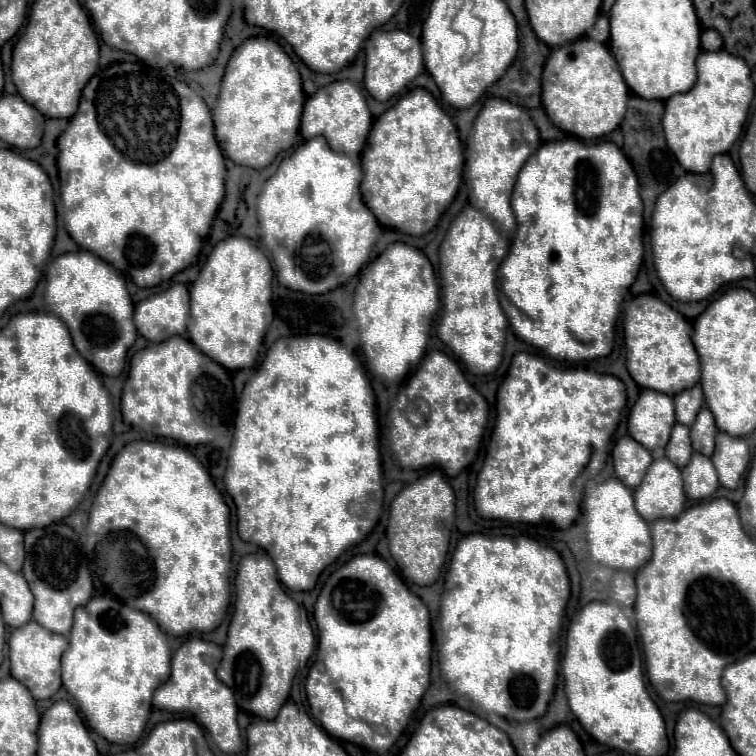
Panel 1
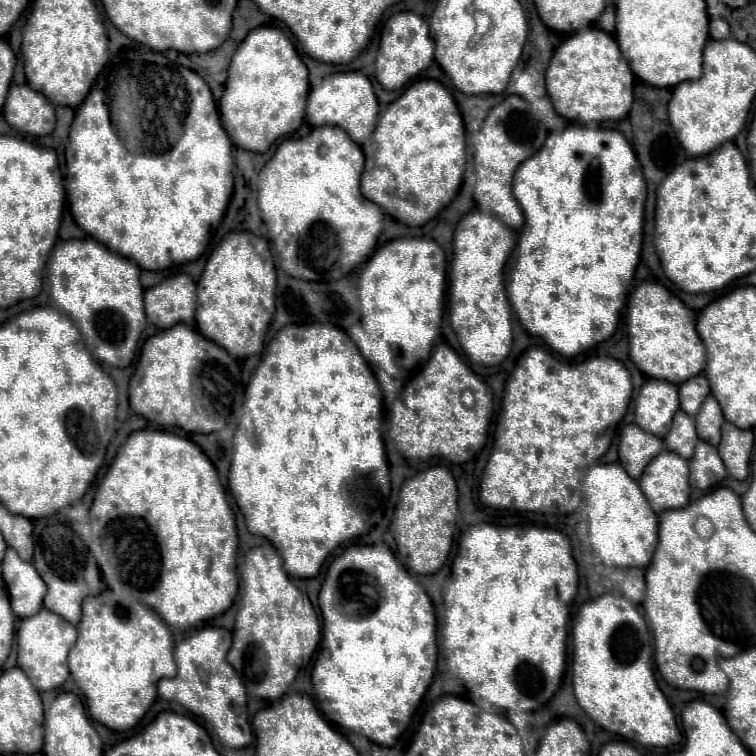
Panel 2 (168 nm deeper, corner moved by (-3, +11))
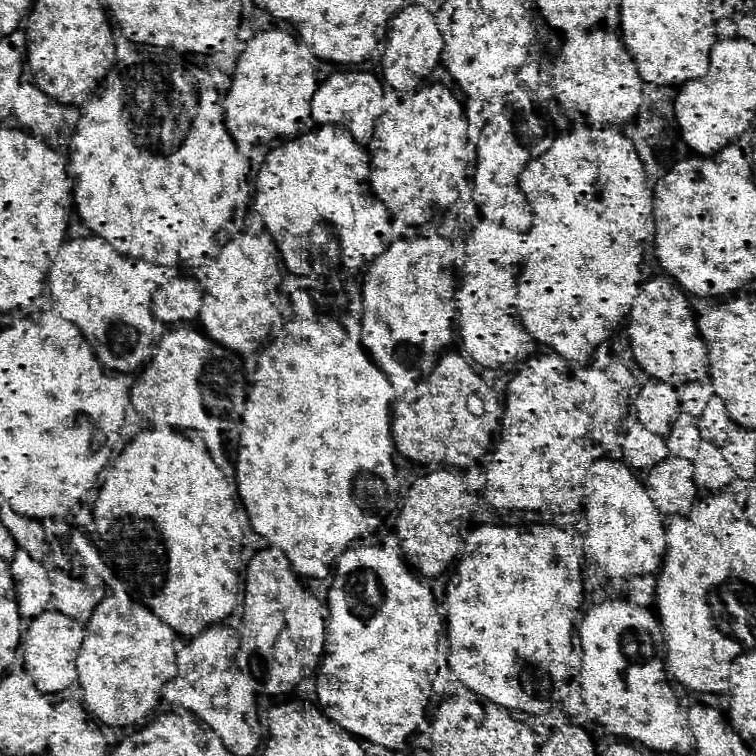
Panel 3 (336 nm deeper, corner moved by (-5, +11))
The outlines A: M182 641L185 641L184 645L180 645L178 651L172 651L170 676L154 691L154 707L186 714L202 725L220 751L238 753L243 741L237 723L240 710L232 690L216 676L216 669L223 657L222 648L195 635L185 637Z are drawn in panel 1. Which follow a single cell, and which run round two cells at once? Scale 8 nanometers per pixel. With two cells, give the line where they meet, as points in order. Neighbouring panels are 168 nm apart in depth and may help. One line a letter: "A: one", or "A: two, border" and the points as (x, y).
A: one

